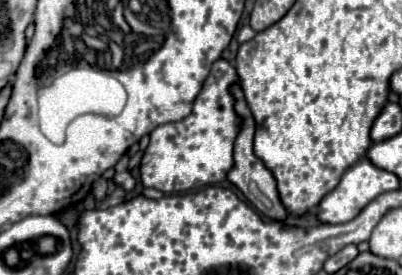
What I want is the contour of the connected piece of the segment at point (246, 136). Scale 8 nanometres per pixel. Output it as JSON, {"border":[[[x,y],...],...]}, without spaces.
{"border":[[[233,84],[231,86],[231,94],[235,98],[235,112],[237,116],[241,118],[241,128],[239,128],[239,134],[235,138],[235,146],[233,146],[233,168],[229,170],[227,174],[227,180],[233,182],[245,196],[247,200],[265,216],[269,218],[275,218],[275,220],[283,220],[287,216],[281,200],[279,200],[279,192],[277,192],[277,184],[275,184],[275,178],[273,174],[263,166],[263,162],[253,154],[253,132],[255,132],[255,120],[249,112],[249,106],[245,102],[245,96],[243,96],[243,90],[239,88],[239,84]]]}

